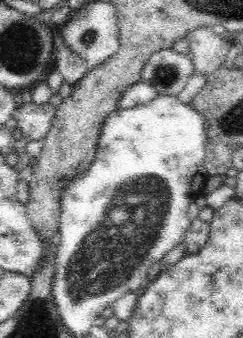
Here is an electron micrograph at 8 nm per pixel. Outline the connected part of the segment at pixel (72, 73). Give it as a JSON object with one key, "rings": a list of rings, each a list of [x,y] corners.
{"rings":[[[58,34],[54,36],[52,62],[62,74],[63,82],[68,82],[72,86],[78,84],[79,80],[89,71],[84,59],[68,49]]]}

